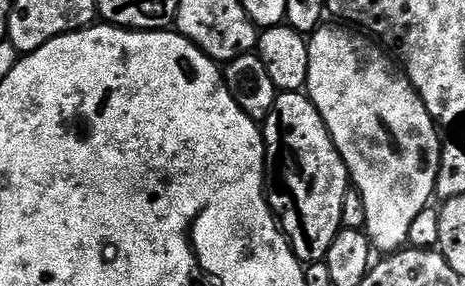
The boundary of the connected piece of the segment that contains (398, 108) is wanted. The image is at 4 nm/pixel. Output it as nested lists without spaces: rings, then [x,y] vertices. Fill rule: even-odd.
[[[341,23],[333,24],[337,25],[322,24],[308,38],[309,66],[307,67],[307,83],[305,84],[304,92],[307,94],[309,100],[312,101],[313,106],[319,111],[319,115],[323,119],[325,126],[329,128],[331,139],[339,151],[343,163],[349,169],[352,188],[359,190],[363,195],[363,207],[367,210],[367,223],[364,230],[369,234],[369,239],[373,243],[374,250],[388,255],[397,252],[398,249],[402,248],[408,242],[411,222],[418,217],[419,211],[430,208],[432,201],[429,200],[434,200],[437,192],[437,172],[441,166],[443,137],[437,134],[439,132],[437,122],[434,121],[433,116],[427,111],[423,99],[415,91],[415,87],[409,81],[409,76],[405,74],[405,70],[401,68],[400,64],[376,40],[370,39],[364,32],[354,31],[352,28],[346,27]]]

